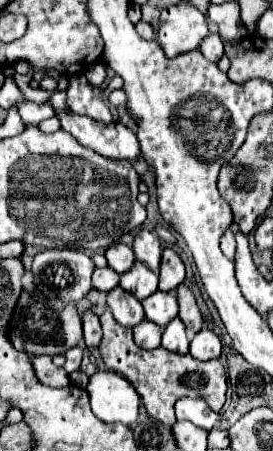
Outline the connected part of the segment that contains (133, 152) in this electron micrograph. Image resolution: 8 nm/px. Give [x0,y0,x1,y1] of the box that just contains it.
[48,92,140,160]

